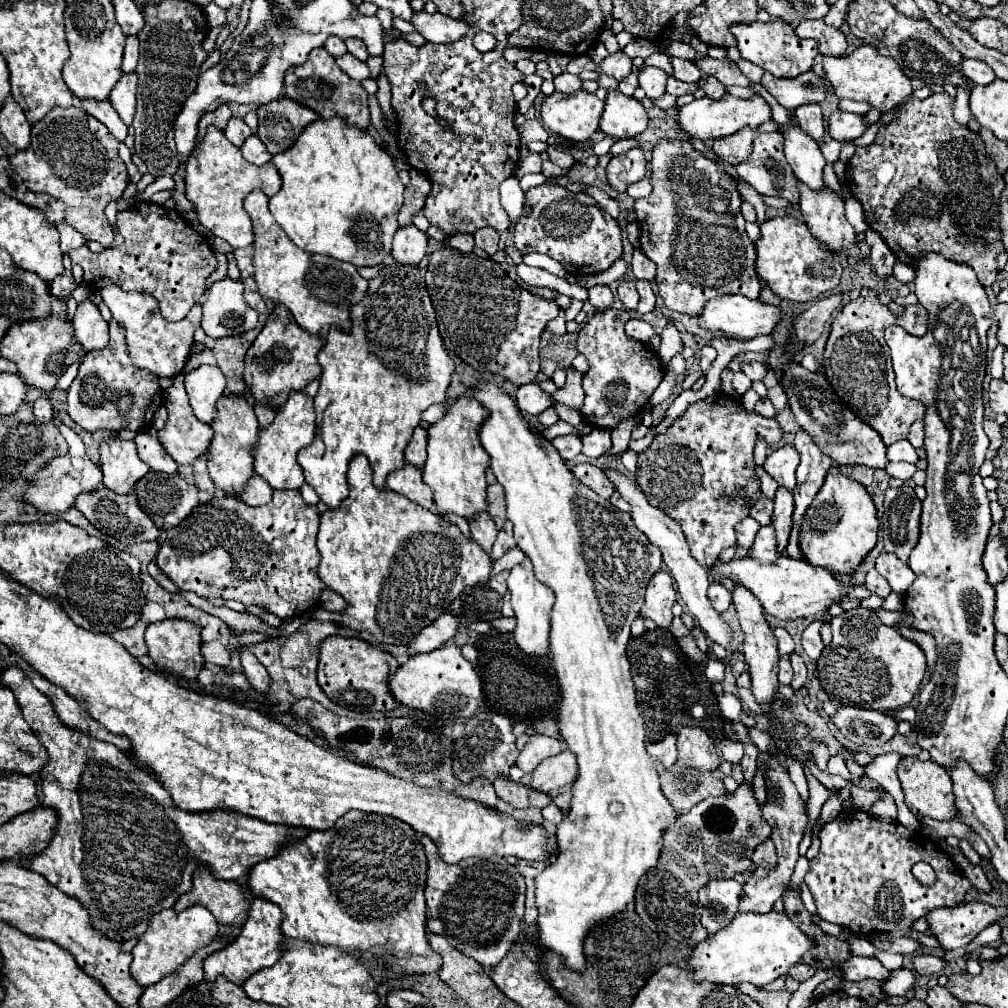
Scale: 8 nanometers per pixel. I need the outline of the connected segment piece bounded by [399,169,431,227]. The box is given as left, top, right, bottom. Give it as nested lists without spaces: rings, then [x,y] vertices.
[[[415,169],[409,171],[409,185],[405,187],[405,203],[399,211],[399,227],[403,227],[405,223],[411,223],[413,217],[423,209],[425,199],[431,191],[431,183],[427,177],[423,177],[421,173],[417,173]]]

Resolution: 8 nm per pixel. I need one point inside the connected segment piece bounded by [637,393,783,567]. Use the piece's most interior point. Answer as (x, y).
(687, 472)

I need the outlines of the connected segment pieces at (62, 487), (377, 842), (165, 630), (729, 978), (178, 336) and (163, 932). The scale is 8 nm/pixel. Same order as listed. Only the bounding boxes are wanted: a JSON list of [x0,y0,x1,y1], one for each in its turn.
[[23,425,103,513],[247,811,441,979],[145,619,203,681],[691,909,815,987],[101,285,201,377],[131,905,219,985]]

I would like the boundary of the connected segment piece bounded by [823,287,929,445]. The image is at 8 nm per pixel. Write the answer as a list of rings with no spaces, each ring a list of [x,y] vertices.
[[[863,287],[859,299],[847,303],[837,313],[831,325],[831,335],[823,355],[825,377],[829,379],[837,397],[849,407],[849,411],[853,411],[853,415],[861,417],[863,423],[873,427],[881,435],[885,445],[907,439],[909,427],[915,421],[925,419],[925,407],[919,401],[911,401],[897,393],[895,371],[891,367],[891,355],[883,333],[887,327],[899,325],[905,327],[905,331],[911,335],[925,335],[927,323],[929,315],[921,305],[905,307],[905,317],[897,319],[893,317],[889,307],[879,301],[877,291]]]

